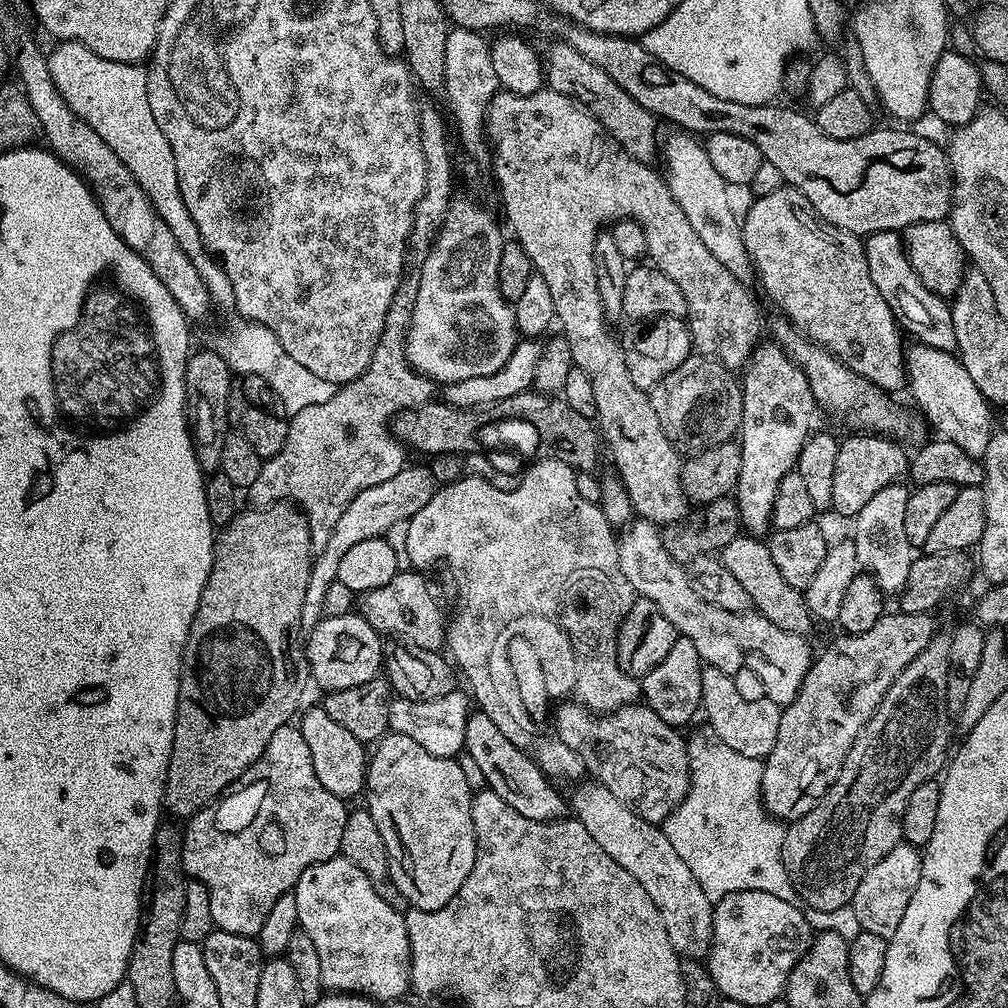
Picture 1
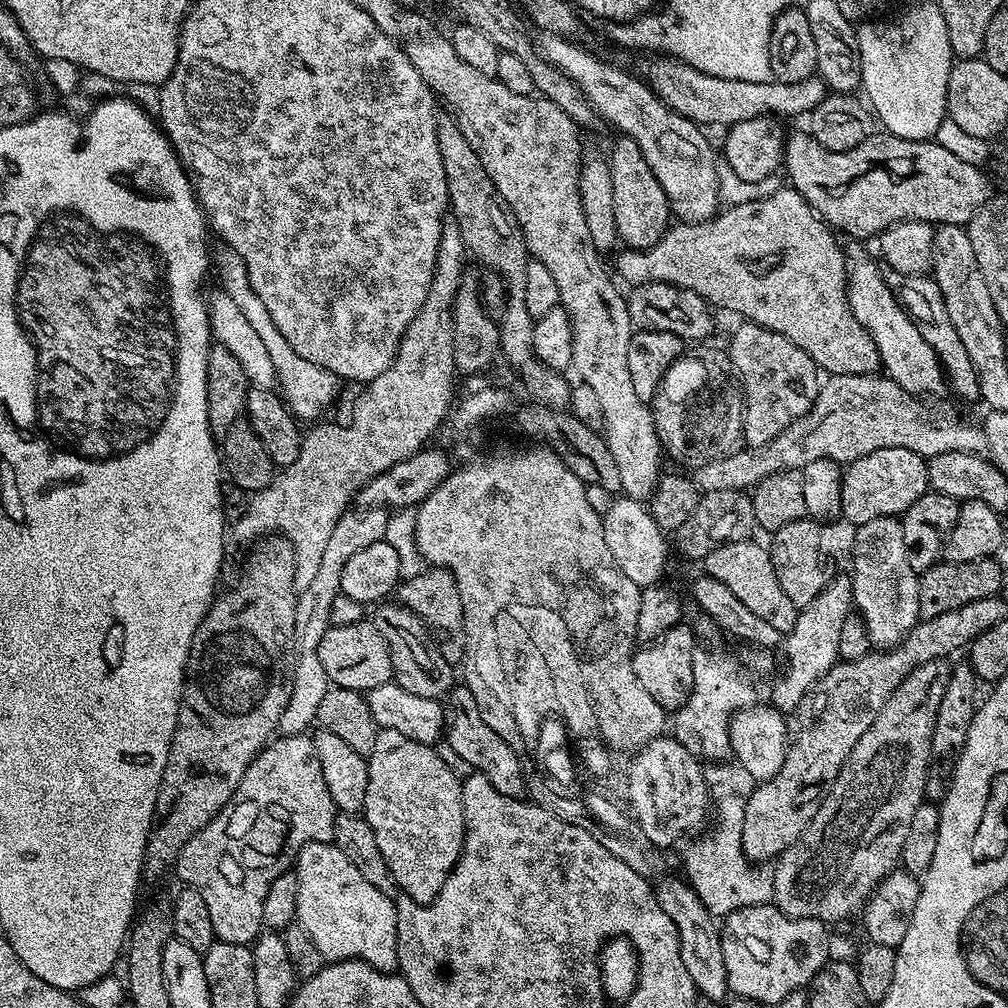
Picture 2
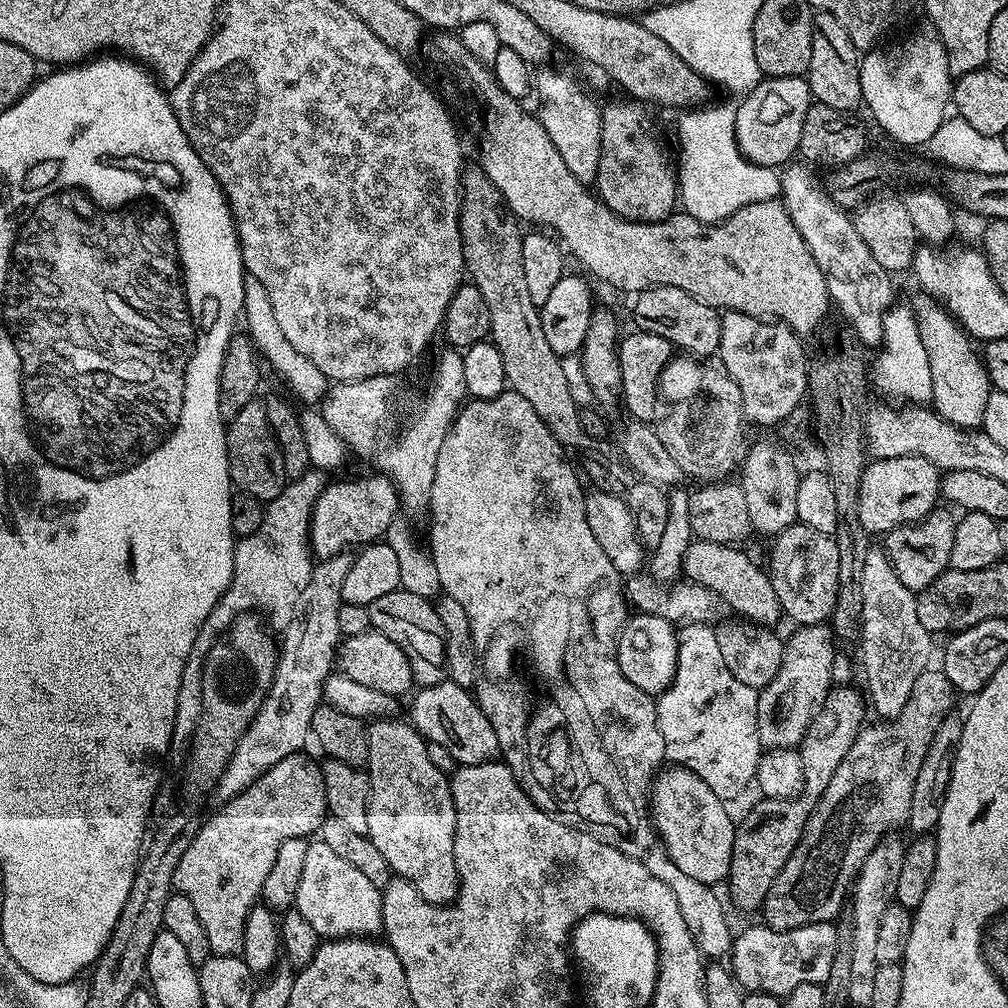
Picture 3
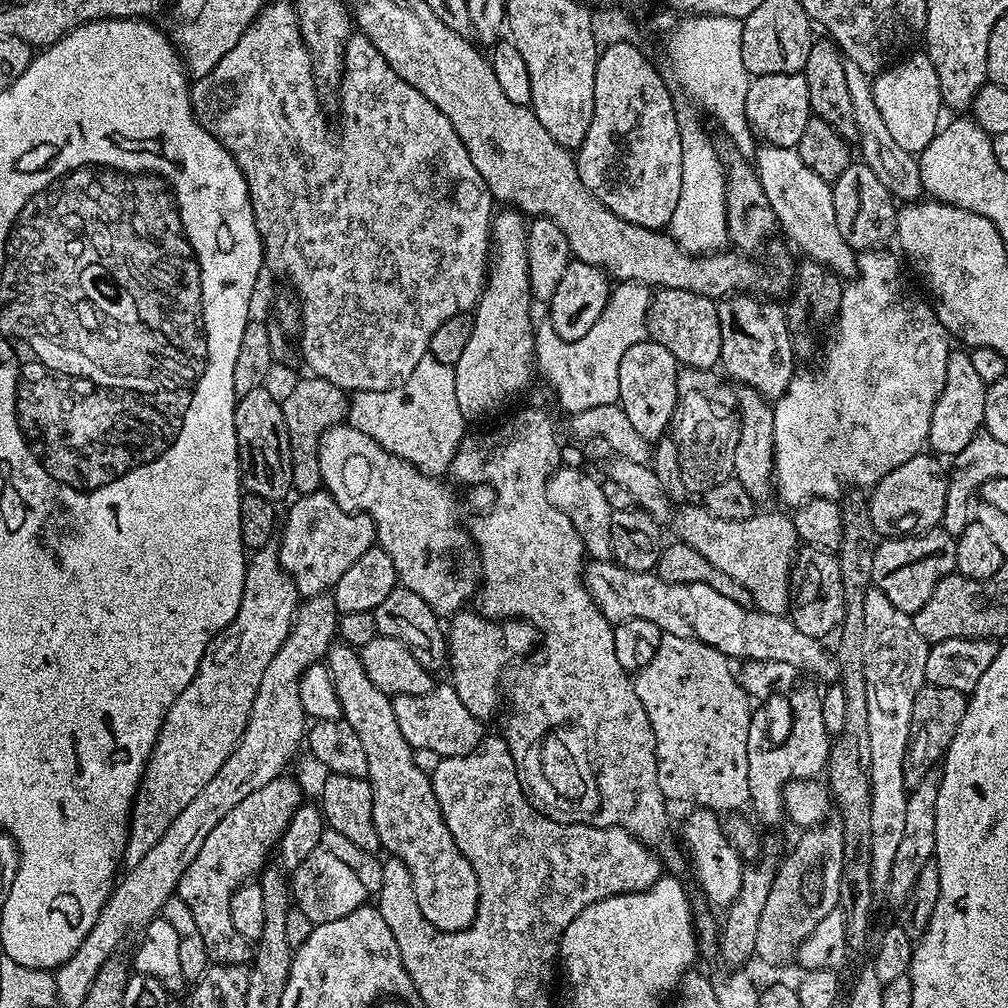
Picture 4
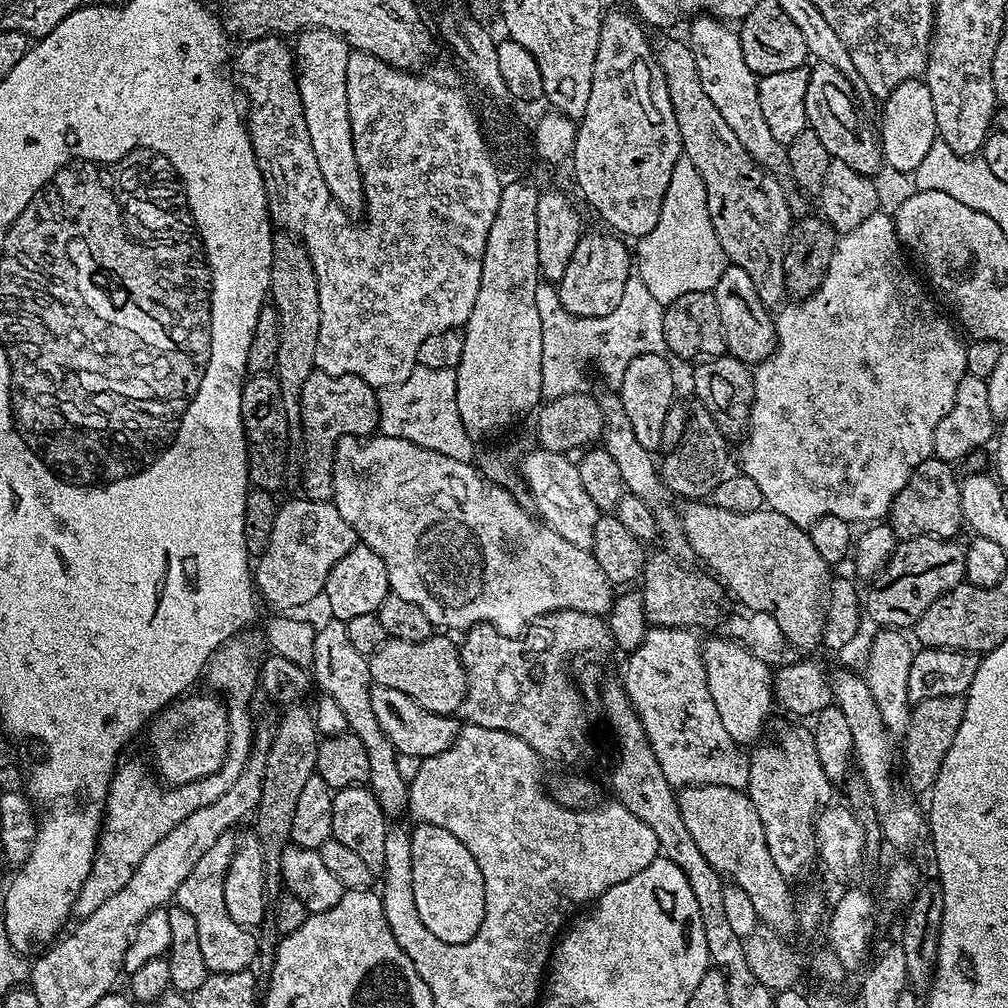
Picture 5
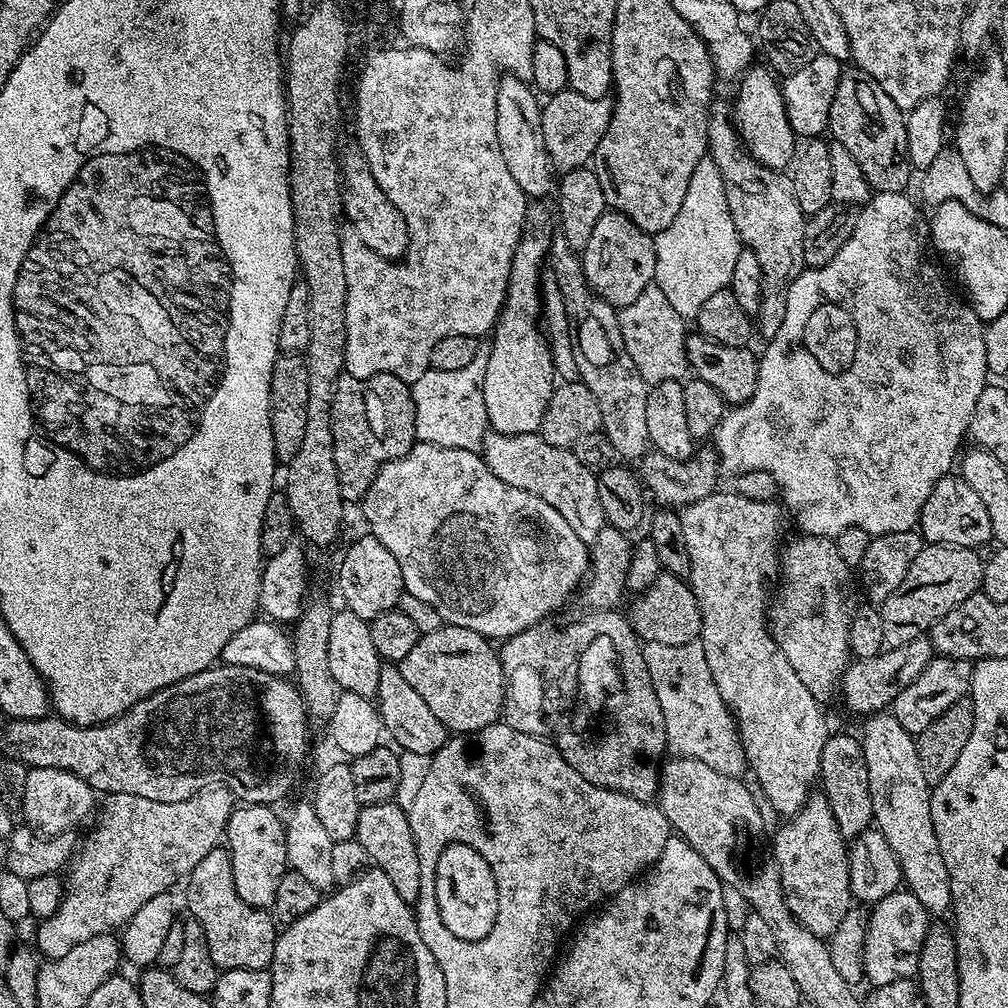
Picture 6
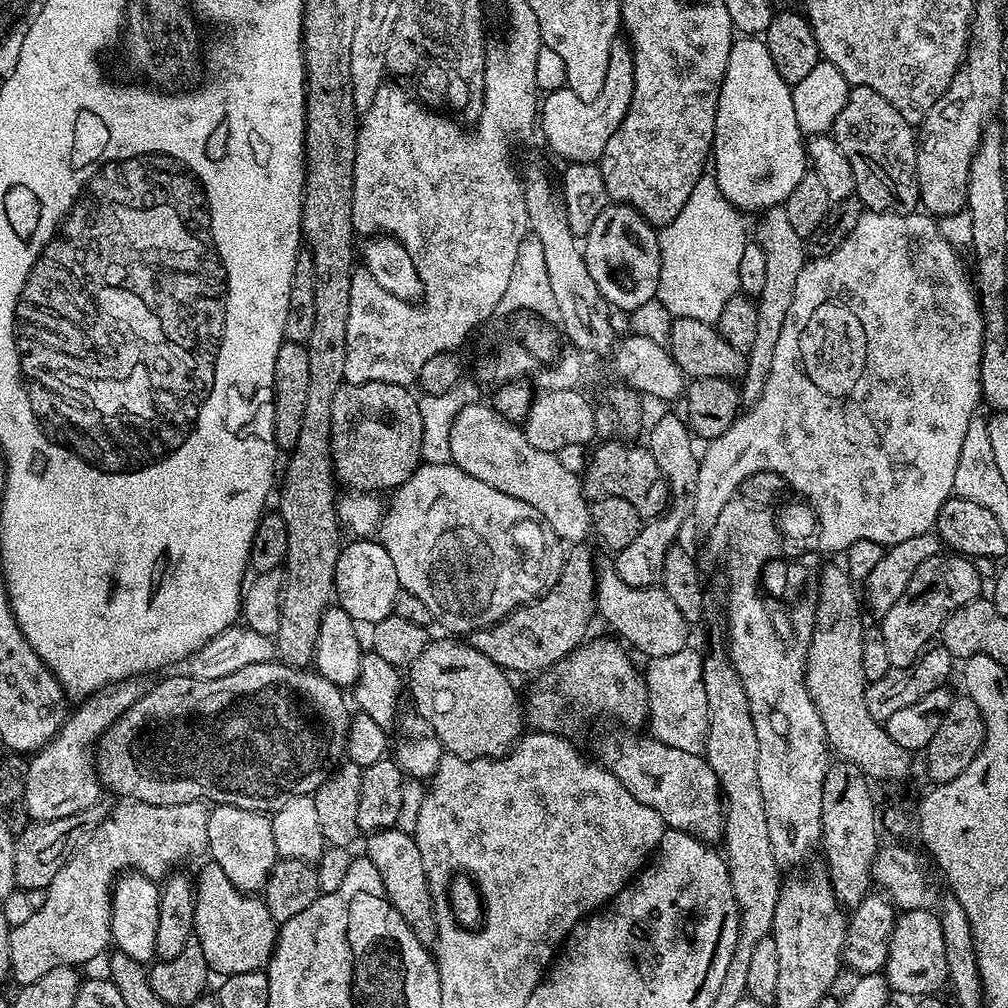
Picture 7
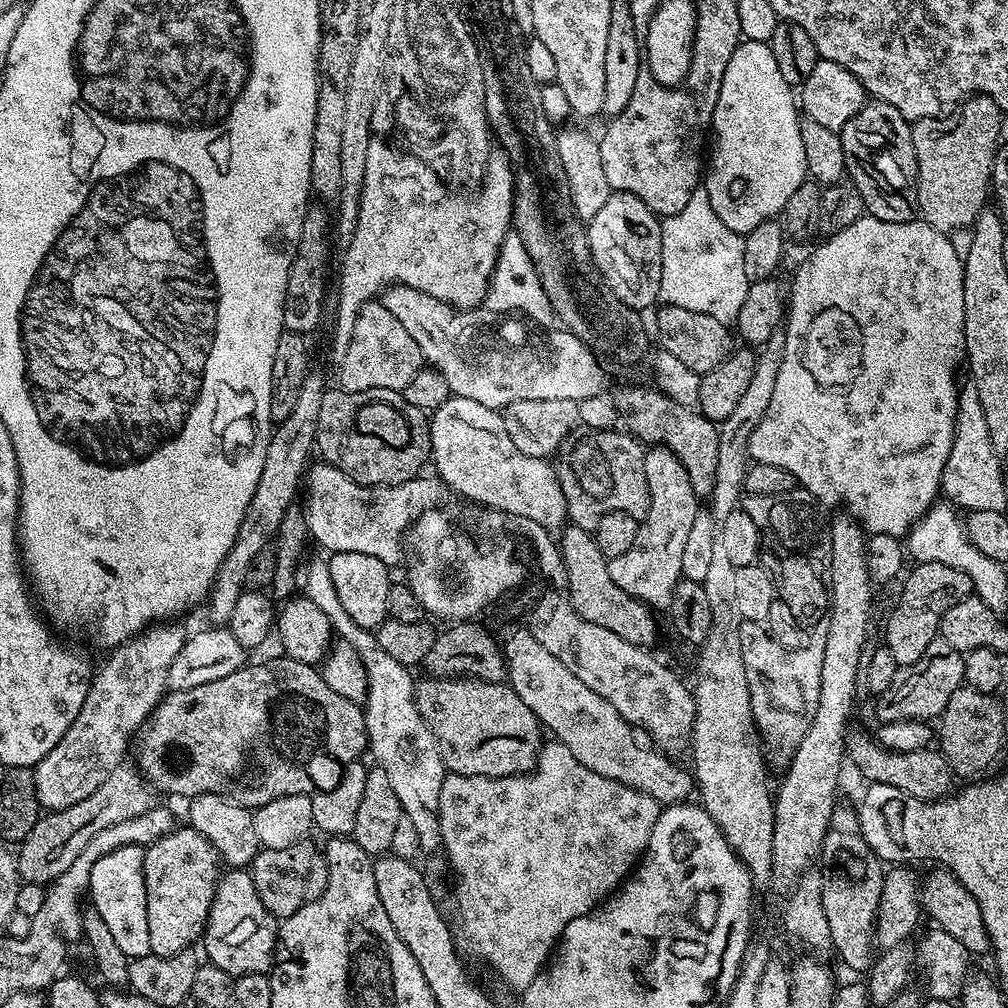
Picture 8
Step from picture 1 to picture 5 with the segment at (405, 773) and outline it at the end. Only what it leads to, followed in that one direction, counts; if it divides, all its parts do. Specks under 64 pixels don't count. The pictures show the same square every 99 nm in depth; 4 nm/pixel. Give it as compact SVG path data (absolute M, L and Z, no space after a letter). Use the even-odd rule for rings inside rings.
M329 619L327 623L319 625L314 642L310 672L314 677L315 687L320 687L325 697L333 699L338 709L346 716L347 731L362 738L362 746L366 746L366 754L370 757L370 778L367 787L376 795L385 816L395 818L400 811L403 813L407 809L409 781L406 776L404 780L403 774L400 773L401 761L398 759L396 747L392 745L390 738L386 738L382 726L378 726L378 718L374 718L373 685L368 675L368 657L354 650L350 637L346 635L344 621ZM427 822L417 824L420 825L414 830L411 829L410 832L412 837L410 854L412 855L414 906L418 906L418 918L422 918L422 926L426 926L426 930L430 930L430 934L434 934L434 938L442 938L442 942L447 944L470 942L482 926L486 902L490 895L486 877L482 874L482 870L478 870L478 862L474 862L474 854L470 854L467 846L458 842L458 838L454 838L449 830Z

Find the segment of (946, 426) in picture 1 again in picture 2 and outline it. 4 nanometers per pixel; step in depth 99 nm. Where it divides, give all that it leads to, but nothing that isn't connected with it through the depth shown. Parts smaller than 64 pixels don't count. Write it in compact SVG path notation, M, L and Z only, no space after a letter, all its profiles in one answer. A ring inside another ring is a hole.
M860 242L849 243L846 248L848 265L848 305L858 318L858 322L870 334L880 355L883 371L888 379L902 386L911 396L933 398L946 388L944 365L934 354L930 342L918 334L916 321L905 312L890 290L885 273L880 273L881 265L868 257L865 245Z

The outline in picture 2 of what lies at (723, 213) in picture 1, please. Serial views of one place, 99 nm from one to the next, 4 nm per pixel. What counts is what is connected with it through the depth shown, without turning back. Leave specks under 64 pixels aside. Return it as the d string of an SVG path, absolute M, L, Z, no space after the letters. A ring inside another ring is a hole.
M540 32L537 37L534 43L544 61L573 80L588 99L588 105L607 123L614 124L617 133L629 136L638 150L642 150L646 166L650 166L654 178L658 178L668 195L671 215L685 224L713 219L722 201L720 179L716 173L718 160L712 157L712 144L704 137L705 129L663 104L639 75L631 76L616 64L603 64L594 53L558 34Z

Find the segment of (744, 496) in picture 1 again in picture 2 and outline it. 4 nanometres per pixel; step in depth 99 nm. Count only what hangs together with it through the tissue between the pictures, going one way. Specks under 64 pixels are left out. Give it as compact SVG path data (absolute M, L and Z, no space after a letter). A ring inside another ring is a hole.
M740 322L728 344L727 359L732 361L735 375L743 391L743 443L748 446L770 442L786 426L802 418L820 393L821 377L815 362L790 338L774 330L766 330L751 322Z

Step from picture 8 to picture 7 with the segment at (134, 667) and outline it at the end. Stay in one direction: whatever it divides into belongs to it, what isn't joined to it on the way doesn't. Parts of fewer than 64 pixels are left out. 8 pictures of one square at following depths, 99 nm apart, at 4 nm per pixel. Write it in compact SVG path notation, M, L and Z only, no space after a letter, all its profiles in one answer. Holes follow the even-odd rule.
M136 678L119 680L117 684L98 690L93 696L81 701L71 709L63 726L56 731L56 737L27 761L24 804L33 821L70 818L70 814L78 814L101 803L102 785L96 773L94 749L100 743L100 735L144 695L145 685L140 684L143 683Z

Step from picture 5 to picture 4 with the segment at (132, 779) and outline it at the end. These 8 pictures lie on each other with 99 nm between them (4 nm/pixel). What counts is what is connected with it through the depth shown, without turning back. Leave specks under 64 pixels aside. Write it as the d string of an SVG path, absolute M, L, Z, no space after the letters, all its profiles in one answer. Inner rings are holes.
M272 546L255 549L251 553L244 570L244 589L242 590L242 602L240 603L238 614L234 614L232 621L208 643L208 648L202 654L202 662L194 674L194 678L190 678L190 686L186 686L186 690L182 690L182 694L178 694L178 698L174 698L170 710L166 710L166 718L160 727L156 745L150 754L148 764L144 768L144 776L140 779L140 788L136 791L136 800L132 804L132 822L128 825L128 845L124 848L122 857L125 865L131 866L138 863L146 854L146 850L151 850L154 847L154 842L158 842L158 838L162 838L162 834L166 834L170 822L174 822L174 818L178 818L178 814L182 814L182 810L186 810L188 803L194 802L194 797L198 795L198 790L202 790L202 786L206 786L206 782L210 782L210 778L214 778L214 774L218 774L218 770L222 770L222 762L226 762L226 758L230 758L230 754L236 749L236 744L246 730L248 719L250 718L250 706L254 702L254 694L258 694L258 682L262 682L262 674L266 674L266 666L270 666L270 662L274 662L282 642L286 642L288 631L292 629L292 621L297 607L298 593L292 585L292 580L287 572L280 566L279 551Z

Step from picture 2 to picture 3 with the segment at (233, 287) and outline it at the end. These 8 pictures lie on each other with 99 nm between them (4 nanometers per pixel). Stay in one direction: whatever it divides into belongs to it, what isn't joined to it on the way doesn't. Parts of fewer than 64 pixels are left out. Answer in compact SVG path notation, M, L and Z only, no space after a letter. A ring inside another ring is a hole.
M245 275L244 278L244 311L242 313L243 323L248 323L247 335L251 336L253 344L256 345L259 355L272 366L273 370L296 391L296 396L304 406L316 406L324 399L324 393L330 387L330 381L306 354L298 354L294 346L282 334L278 327L278 318L274 315L274 306L270 303L270 294L266 294L266 286L258 282L258 278ZM268 359L268 360L267 360Z

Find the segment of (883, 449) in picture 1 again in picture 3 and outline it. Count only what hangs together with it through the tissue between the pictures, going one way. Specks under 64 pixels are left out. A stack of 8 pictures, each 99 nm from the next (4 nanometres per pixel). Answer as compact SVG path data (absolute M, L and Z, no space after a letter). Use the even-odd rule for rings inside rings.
M903 456L873 459L865 467L858 486L858 522L862 522L869 534L887 534L904 524L917 524L937 507L941 499L941 479L940 469L926 462L926 458Z

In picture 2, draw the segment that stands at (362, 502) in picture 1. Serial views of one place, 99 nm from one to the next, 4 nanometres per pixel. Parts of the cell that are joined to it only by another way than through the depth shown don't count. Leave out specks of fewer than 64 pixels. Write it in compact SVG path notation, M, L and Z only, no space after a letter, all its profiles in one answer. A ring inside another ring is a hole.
M383 508L345 512L330 534L316 576L310 582L310 586L299 589L294 622L296 665L292 668L292 693L280 719L279 731L283 735L299 736L307 733L308 727L313 727L318 706L330 687L326 670L322 670L322 662L318 662L318 646L322 642L322 634L326 634L330 626L330 605L334 602L334 598L340 595L342 569L346 567L346 562L353 554L358 554L358 550L363 550L366 546L374 546L374 542L384 539L388 517L389 513Z

